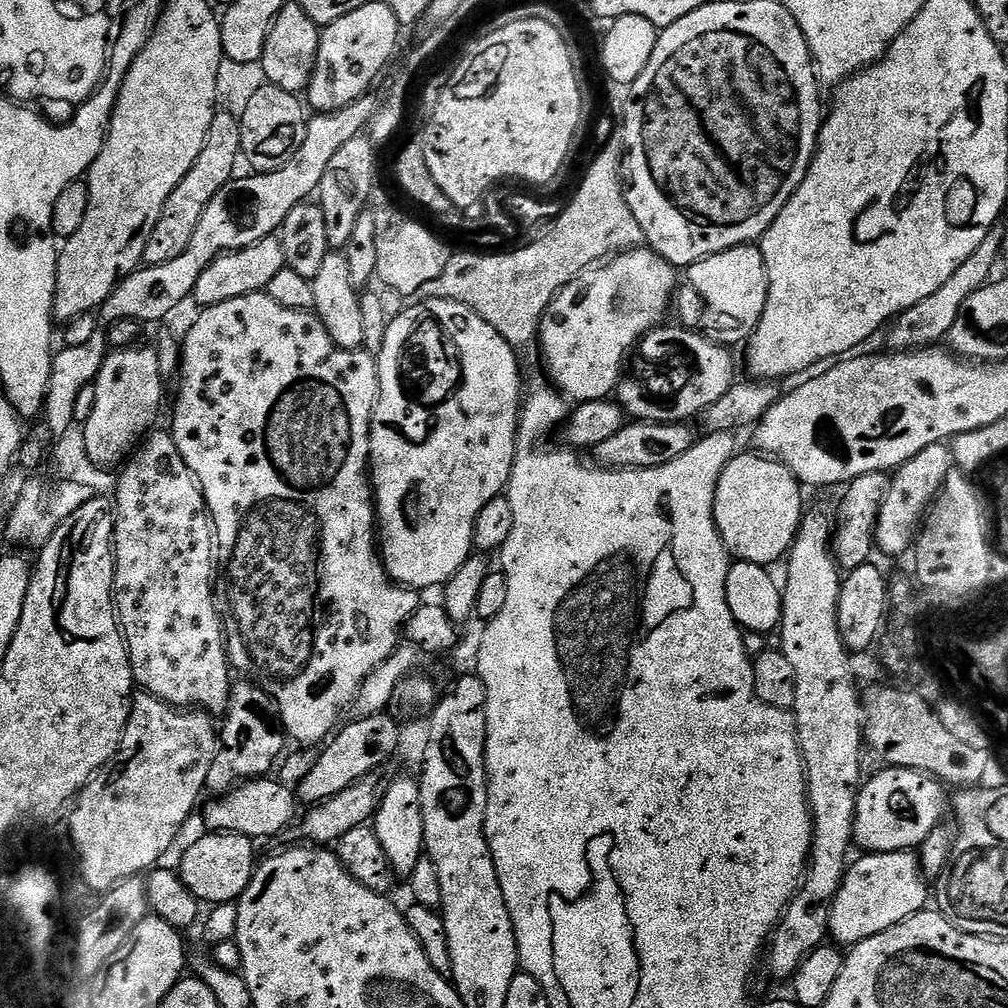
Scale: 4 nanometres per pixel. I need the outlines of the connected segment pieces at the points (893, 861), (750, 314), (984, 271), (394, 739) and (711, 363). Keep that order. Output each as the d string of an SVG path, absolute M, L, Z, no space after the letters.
M915 851L874 852L861 857L849 863L830 910L828 936L840 946L851 946L874 934L882 934L882 930L898 926L898 922L925 911L930 904L930 884L924 878Z
M740 244L699 260L686 270L687 283L702 296L707 309L740 327L740 344L752 335L761 320L768 297L768 276L757 245Z
M997 226L989 230L988 237L982 242L982 246L978 246L978 250L974 250L974 254L966 258L966 262L962 262L958 270L954 270L950 282L946 282L942 290L930 294L930 298L922 298L918 306L910 306L891 321L892 329L888 332L888 344L892 352L906 352L936 346L947 337L948 331L954 326L954 318L958 318L958 310L962 310L962 302L966 302L966 298L970 298L974 290L989 283L991 276L988 275L991 274L992 267L1000 256L1000 247L1004 244L1002 228Z
M387 711L377 712L375 716L361 715L356 718L360 720L353 724L345 723L327 741L318 762L314 762L314 770L310 770L310 774L306 774L306 778L302 778L298 785L298 800L301 805L321 804L323 800L334 798L334 794L342 794L342 790L354 786L371 772L385 767L383 764L400 748L400 728L396 725L395 718L388 715Z
M680 326L664 327L653 328L647 336L639 341L639 355L641 357L656 356L656 352L665 352L665 350L670 350L674 346L689 344L692 347L692 356L696 360L696 377L692 379L692 384L688 384L688 388L684 388L684 392L680 395L680 400L676 400L676 404L656 404L656 400L652 400L652 396L648 396L644 392L644 386L642 386L639 378L621 379L616 385L615 395L618 397L620 407L633 421L649 420L655 424L692 422L708 407L718 402L732 385L737 383L736 360L722 345L715 344L712 340L703 340L699 336L701 334L699 331L688 331Z

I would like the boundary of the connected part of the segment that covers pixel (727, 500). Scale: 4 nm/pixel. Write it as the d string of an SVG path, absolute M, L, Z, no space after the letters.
M749 450L745 454L737 454L722 470L718 478L718 490L714 502L714 518L720 531L722 542L728 548L729 557L746 563L756 563L772 566L775 560L783 561L788 555L789 548L796 540L796 532L800 528L800 518L806 511L802 485L785 464L775 458L757 454Z

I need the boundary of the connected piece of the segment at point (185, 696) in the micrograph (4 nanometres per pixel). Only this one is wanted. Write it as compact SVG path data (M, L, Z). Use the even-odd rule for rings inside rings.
M164 430L164 432L153 431L151 435L147 437L136 448L134 452L128 457L126 463L123 465L122 471L119 473L119 480L117 482L116 489L114 491L114 499L116 502L116 533L112 539L112 546L116 554L116 569L114 570L114 582L112 583L112 594L114 597L114 603L116 606L116 619L120 622L120 630L124 634L124 644L128 648L128 657L130 658L130 666L132 667L132 678L133 681L141 689L146 690L150 695L157 696L162 702L172 705L173 708L181 710L203 710L209 714L220 714L227 713L228 710L228 698L232 695L232 686L234 683L233 677L228 677L230 673L230 665L228 663L228 645L224 638L224 623L220 621L220 612L216 609L216 589L214 587L218 579L218 567L216 568L216 560L218 561L218 549L216 547L216 529L212 526L212 515L208 509L208 503L204 497L204 491L200 488L200 483L196 481L196 475L190 470L190 466L186 466L186 462L182 458L182 454L178 454L178 446L174 442L171 431Z

